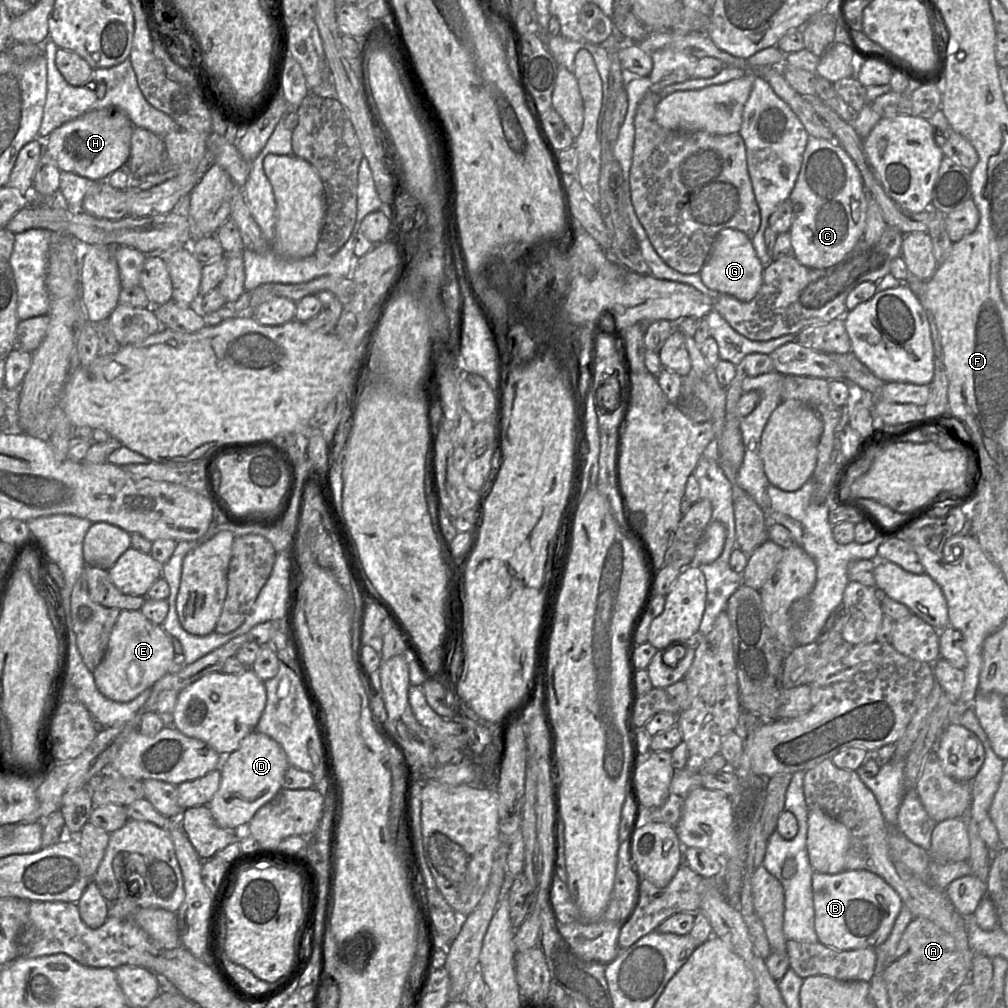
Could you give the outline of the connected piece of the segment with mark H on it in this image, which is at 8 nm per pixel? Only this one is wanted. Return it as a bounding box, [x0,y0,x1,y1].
[44,110,134,182]

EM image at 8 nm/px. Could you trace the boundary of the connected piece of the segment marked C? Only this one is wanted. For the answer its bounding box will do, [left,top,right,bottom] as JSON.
[789,136,868,268]

